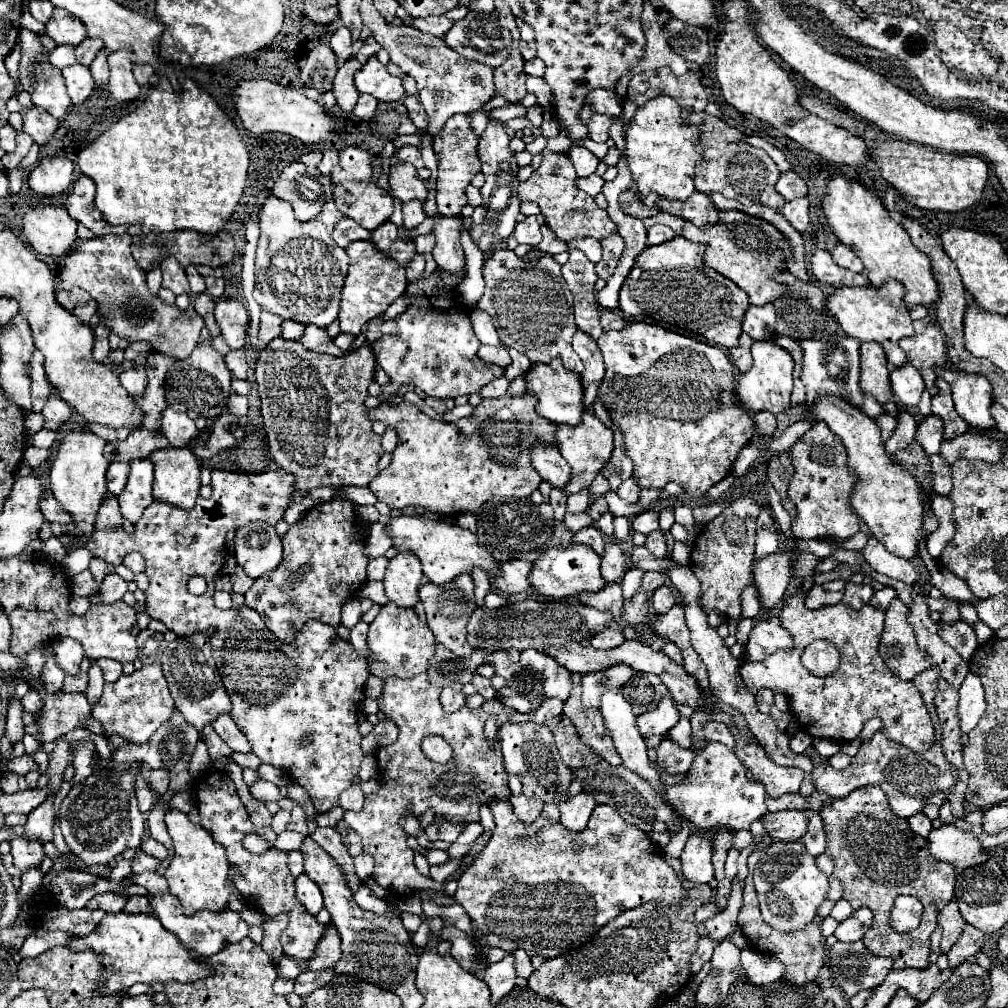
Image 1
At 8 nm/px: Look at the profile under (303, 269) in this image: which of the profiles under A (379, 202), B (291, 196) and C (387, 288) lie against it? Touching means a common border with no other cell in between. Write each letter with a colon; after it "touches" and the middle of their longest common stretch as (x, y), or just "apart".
A: touches (337, 207)
B: touches (293, 210)
C: touches (343, 282)

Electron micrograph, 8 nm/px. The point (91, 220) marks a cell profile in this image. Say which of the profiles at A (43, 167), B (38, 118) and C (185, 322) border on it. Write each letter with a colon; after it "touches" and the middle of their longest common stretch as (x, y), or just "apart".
A: touches (71, 184)
B: apart
C: touches (111, 234)

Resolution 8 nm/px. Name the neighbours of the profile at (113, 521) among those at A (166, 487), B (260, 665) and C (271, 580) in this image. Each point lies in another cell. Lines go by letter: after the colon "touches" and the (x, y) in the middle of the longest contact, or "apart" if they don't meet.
A: apart
B: touches (108, 530)
C: apart

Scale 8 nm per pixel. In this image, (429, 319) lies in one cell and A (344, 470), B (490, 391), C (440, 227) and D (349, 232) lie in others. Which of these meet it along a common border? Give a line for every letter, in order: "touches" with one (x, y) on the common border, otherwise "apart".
A: touches (373, 353)
B: touches (489, 381)
C: touches (448, 271)
D: apart

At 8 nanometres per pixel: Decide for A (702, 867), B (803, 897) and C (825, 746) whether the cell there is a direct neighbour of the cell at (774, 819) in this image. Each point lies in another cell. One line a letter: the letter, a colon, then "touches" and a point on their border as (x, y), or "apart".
A: apart
B: touches (786, 841)
C: apart

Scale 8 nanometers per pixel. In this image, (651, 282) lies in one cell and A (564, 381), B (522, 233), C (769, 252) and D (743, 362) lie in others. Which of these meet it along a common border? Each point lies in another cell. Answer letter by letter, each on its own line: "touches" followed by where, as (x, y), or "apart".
A: apart
B: apart
C: touches (714, 269)
D: touches (737, 341)

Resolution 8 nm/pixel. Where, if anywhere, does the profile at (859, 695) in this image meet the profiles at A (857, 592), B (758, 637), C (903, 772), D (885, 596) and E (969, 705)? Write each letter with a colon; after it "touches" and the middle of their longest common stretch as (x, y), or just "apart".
A: touches (852, 607)
B: touches (777, 649)
C: touches (905, 745)
D: touches (876, 607)
E: apart

